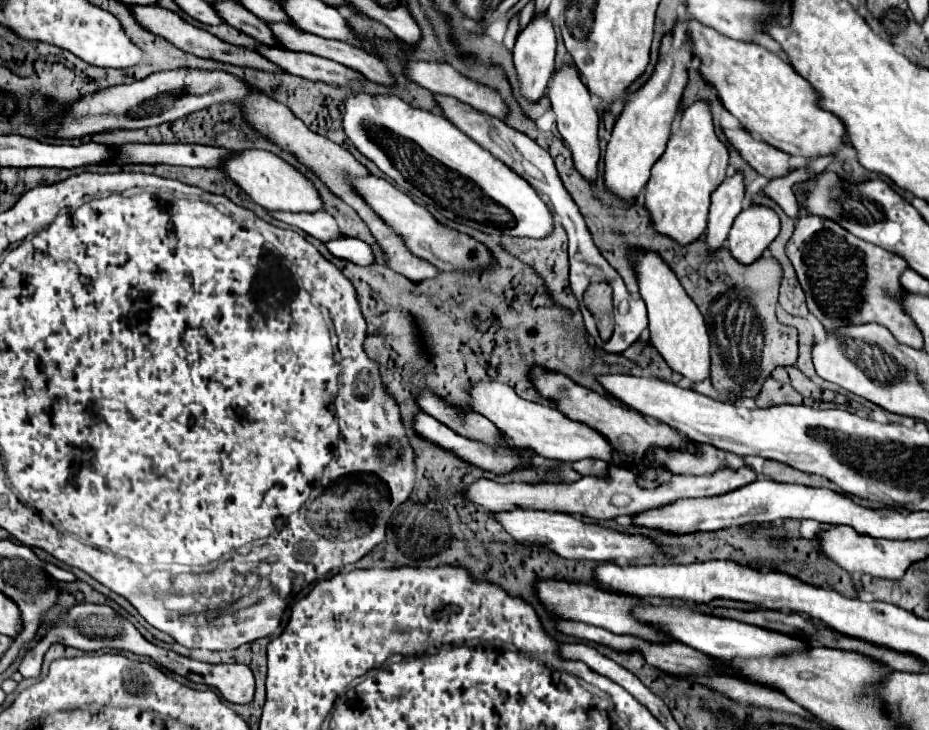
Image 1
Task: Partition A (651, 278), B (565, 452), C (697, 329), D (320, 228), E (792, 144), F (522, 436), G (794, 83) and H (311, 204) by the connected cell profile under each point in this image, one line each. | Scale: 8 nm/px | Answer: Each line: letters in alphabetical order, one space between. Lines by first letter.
A C
B F
D
E G
H

